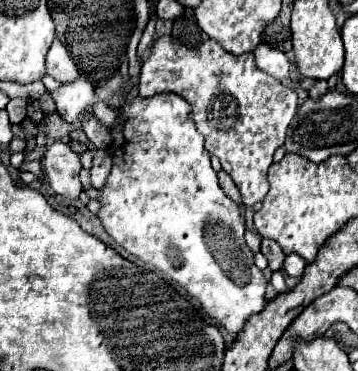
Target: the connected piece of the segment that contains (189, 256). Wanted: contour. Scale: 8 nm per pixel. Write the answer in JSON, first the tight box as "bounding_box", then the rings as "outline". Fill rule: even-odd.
{"bounding_box":[97,88,269,334],"outline":[[[123,88],[113,92],[105,104],[117,112],[117,120],[109,128],[113,168],[105,186],[99,190],[101,208],[97,216],[105,232],[129,254],[155,266],[187,288],[187,292],[201,302],[203,310],[225,326],[229,334],[239,334],[245,318],[265,308],[265,290],[269,282],[255,266],[255,254],[245,242],[241,204],[233,202],[217,182],[217,172],[211,168],[211,156],[205,152],[203,138],[191,120],[191,104],[173,92],[159,92],[151,98],[137,94],[129,102],[129,92]]]}

